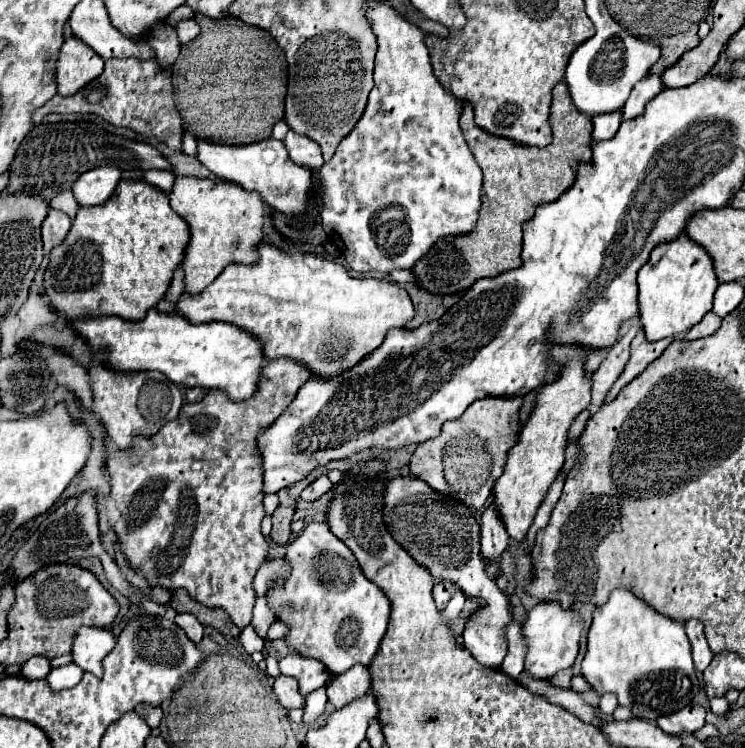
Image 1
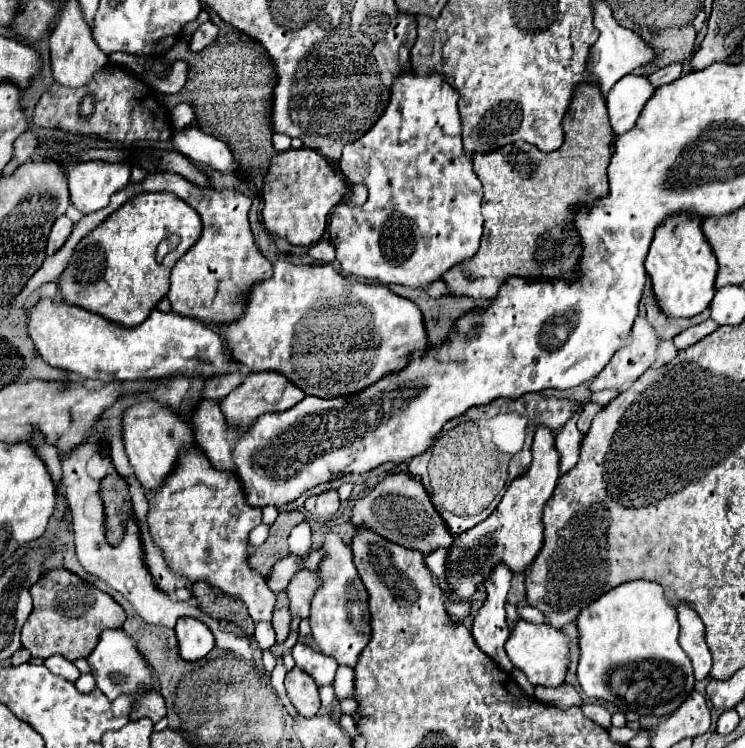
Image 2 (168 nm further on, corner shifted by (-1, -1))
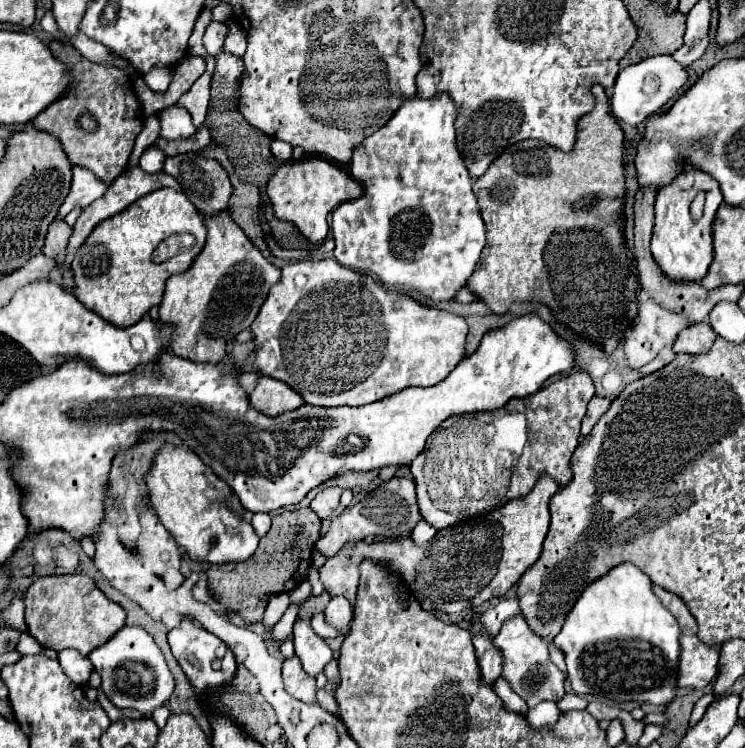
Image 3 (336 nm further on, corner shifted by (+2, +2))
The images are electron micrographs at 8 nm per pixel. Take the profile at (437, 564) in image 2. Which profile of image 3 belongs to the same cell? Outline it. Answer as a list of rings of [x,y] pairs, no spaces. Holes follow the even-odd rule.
[[[420,518],[418,524],[414,526],[410,538],[412,538],[416,544],[428,544],[428,540],[432,540],[434,534],[436,534],[436,528],[432,528],[424,518]]]

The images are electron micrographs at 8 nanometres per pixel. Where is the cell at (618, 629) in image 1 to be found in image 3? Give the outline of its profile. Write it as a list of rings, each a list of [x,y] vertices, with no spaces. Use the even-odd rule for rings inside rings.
[[[624,562],[614,566],[610,572],[606,572],[582,590],[580,598],[568,612],[560,634],[554,638],[554,644],[564,652],[568,678],[576,694],[592,694],[616,702],[636,700],[668,704],[676,692],[676,668],[680,656],[678,636],[678,624],[674,616],[662,606],[662,602],[654,596],[648,574],[644,574],[632,562]]]

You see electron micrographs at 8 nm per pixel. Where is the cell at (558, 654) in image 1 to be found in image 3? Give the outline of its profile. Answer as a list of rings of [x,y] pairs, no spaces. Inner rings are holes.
[[[524,616],[508,618],[502,624],[498,636],[494,638],[494,644],[502,652],[502,658],[504,658],[502,678],[528,704],[528,708],[534,708],[544,700],[554,700],[556,702],[564,696],[564,674],[550,660],[548,644],[528,628]]]

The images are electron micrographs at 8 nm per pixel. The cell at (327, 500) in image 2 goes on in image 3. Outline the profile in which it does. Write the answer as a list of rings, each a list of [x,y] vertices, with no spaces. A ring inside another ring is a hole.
[[[334,486],[334,488],[326,488],[322,490],[320,494],[316,494],[316,498],[312,500],[310,508],[320,516],[320,518],[330,518],[338,504],[340,504],[340,494],[342,494],[342,488]]]

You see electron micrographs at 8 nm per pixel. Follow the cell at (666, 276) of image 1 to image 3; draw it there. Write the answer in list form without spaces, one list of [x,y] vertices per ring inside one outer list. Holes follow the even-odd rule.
[[[684,168],[682,174],[678,174],[670,184],[658,188],[656,192],[656,204],[654,204],[654,236],[652,236],[652,254],[664,270],[666,276],[672,280],[684,280],[684,282],[694,282],[704,278],[708,272],[708,266],[714,256],[714,246],[712,246],[712,224],[716,218],[716,210],[722,202],[722,192],[718,182],[706,174],[698,172],[698,168]],[[698,190],[706,192],[706,204],[704,204],[704,214],[700,220],[694,220],[690,216],[690,204],[696,198]]]

